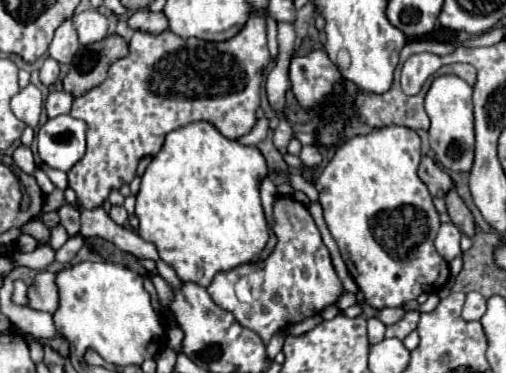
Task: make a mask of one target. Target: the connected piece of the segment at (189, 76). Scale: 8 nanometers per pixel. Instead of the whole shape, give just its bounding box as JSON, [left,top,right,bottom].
[67,16,269,210]

